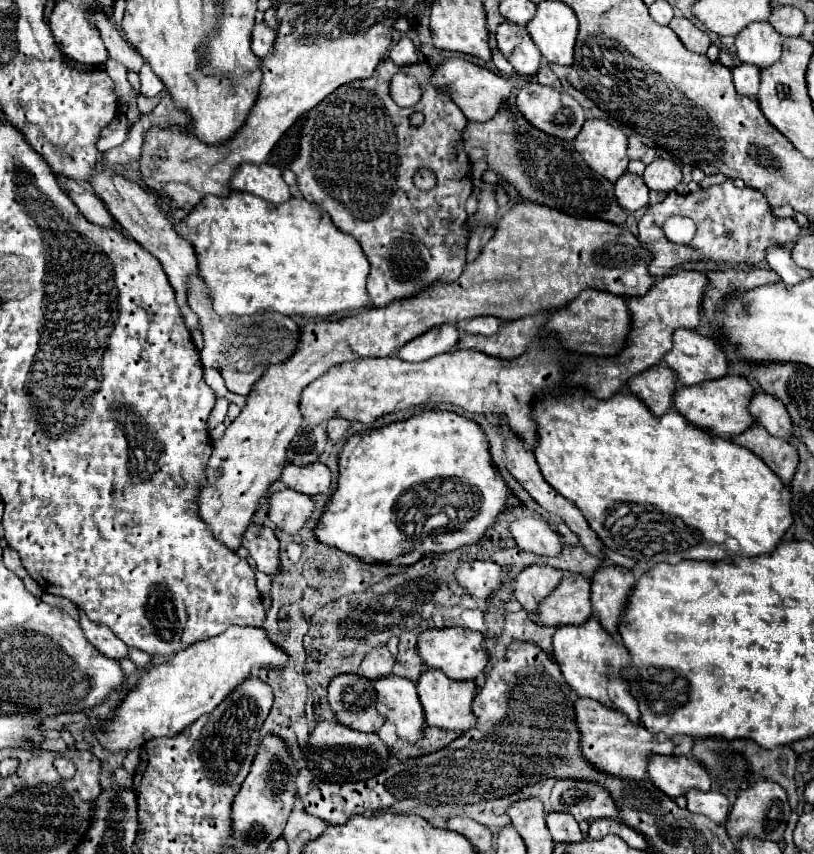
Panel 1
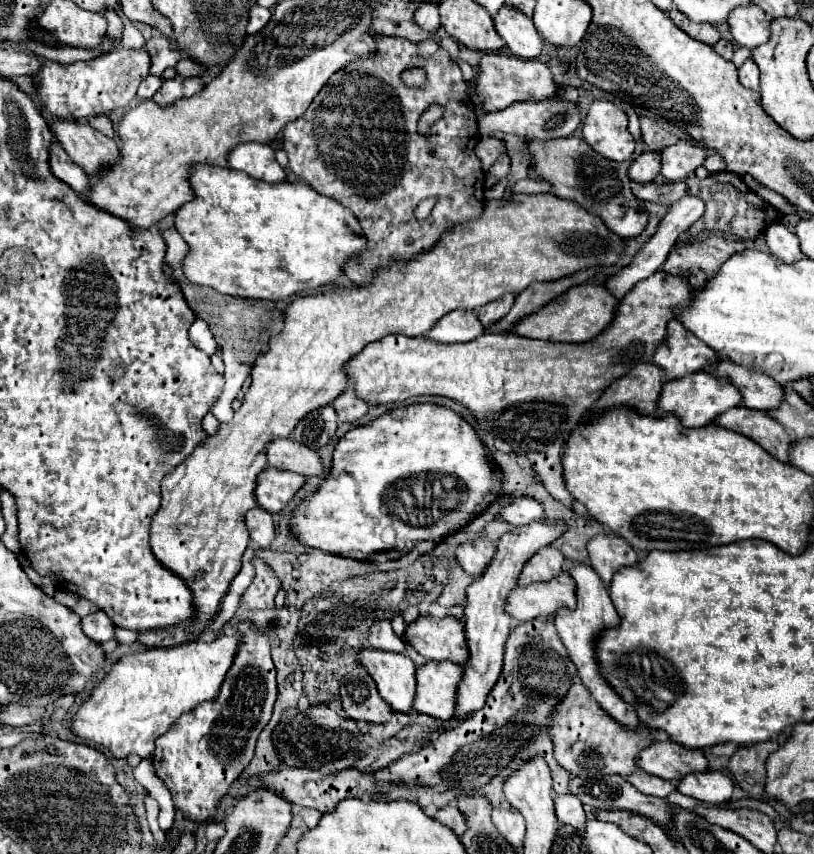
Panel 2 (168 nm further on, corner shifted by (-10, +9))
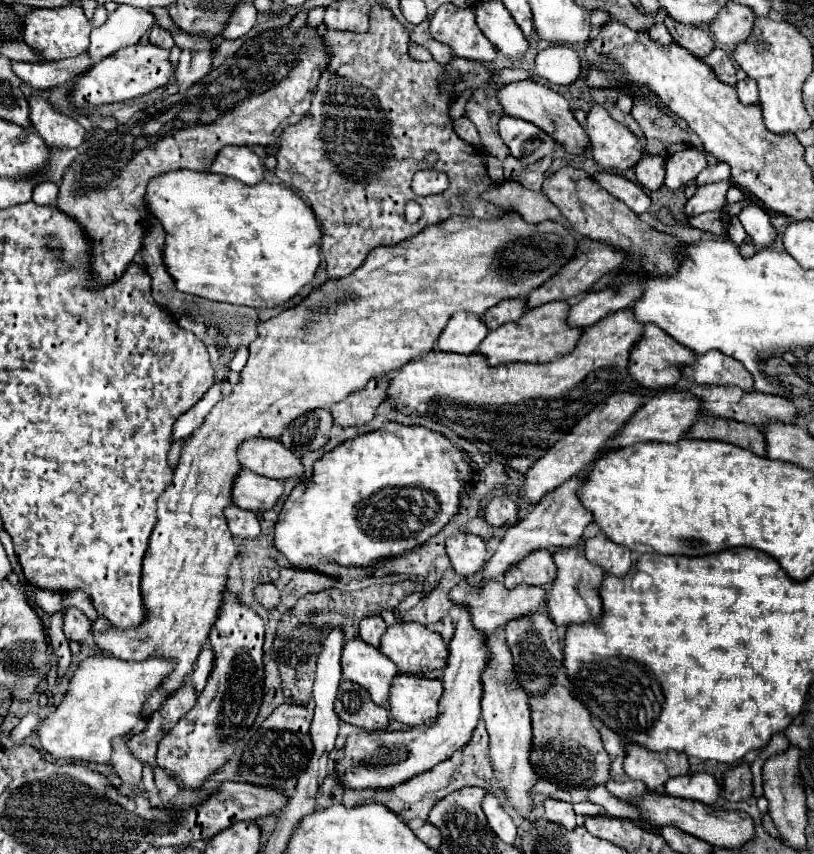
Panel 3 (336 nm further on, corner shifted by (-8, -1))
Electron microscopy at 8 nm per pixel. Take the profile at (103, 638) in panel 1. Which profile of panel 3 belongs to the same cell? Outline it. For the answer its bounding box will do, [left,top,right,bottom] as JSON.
[62,607,92,641]

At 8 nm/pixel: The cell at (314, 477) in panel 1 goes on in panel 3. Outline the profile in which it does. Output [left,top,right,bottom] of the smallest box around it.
[238,439,304,481]

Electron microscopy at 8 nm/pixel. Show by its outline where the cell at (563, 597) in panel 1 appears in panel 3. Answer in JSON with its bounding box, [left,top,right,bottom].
[450,579,546,633]

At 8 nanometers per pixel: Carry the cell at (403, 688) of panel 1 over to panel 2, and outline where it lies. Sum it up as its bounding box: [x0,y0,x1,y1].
[360,649,414,713]

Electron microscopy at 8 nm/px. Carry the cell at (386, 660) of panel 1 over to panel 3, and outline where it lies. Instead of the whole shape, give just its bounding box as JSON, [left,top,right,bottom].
[360,615,386,647]

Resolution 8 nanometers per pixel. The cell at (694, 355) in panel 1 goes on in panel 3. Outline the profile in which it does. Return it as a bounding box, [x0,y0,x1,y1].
[628,325,696,389]

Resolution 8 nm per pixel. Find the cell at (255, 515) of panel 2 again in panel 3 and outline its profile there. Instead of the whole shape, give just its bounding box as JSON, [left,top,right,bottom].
[224,505,262,539]

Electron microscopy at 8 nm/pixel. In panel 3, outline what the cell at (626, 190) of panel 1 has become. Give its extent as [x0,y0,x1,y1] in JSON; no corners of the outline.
[636,155,666,191]

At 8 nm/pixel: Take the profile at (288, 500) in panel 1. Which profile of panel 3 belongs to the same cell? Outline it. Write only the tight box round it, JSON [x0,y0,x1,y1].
[232,469,282,513]

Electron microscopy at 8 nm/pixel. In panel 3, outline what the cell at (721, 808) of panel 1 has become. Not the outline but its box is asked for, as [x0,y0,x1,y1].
[664,773,720,805]

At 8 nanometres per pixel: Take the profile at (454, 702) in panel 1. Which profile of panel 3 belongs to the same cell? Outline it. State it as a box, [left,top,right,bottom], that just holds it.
[390,675,442,725]

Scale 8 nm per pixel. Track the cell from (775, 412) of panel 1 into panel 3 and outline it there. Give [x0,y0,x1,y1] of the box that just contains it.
[682,351,754,391]

